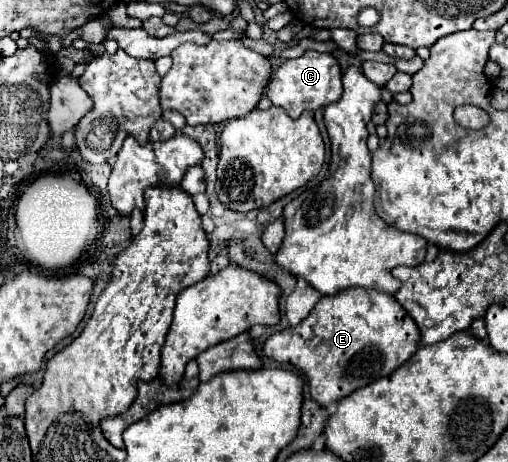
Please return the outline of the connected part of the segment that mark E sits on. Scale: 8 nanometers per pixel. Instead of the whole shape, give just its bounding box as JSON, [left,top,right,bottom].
[263,288,419,406]

